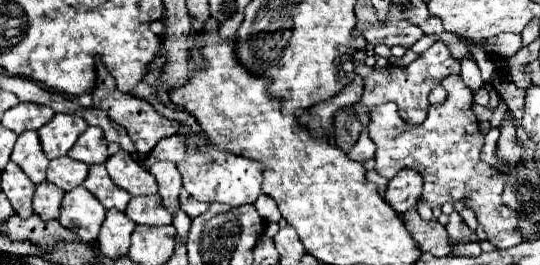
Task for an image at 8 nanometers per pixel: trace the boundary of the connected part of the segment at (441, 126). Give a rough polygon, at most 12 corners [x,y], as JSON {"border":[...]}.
{"border":[[445,78],[419,126],[371,110],[375,170],[425,182],[429,208],[465,202],[489,244],[515,246],[505,176],[479,158],[473,90]]}

